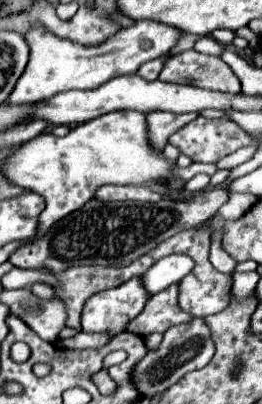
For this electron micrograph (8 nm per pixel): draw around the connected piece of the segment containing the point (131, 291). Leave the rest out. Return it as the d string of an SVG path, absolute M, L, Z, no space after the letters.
M131 278L117 288L91 296L81 314L81 328L83 332L119 334L143 310L147 300L141 278Z

